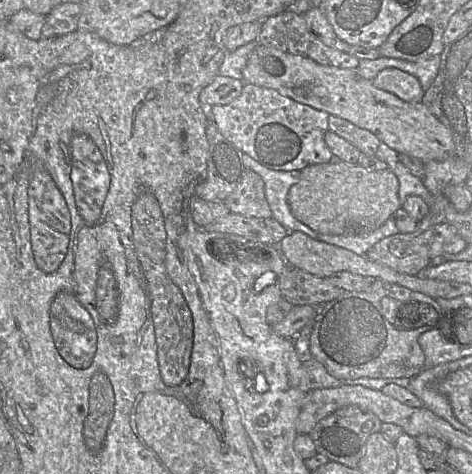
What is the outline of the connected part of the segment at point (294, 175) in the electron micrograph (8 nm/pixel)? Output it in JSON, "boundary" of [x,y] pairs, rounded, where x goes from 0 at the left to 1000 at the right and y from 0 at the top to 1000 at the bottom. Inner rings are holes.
{"boundary":[[[521,323],[513,325],[519,354],[542,363],[559,382],[561,416],[576,447],[576,458],[612,489],[636,487],[672,504],[674,492],[642,473],[619,451],[608,426],[608,409],[619,390],[636,378],[636,361],[593,361],[572,357]]]}

